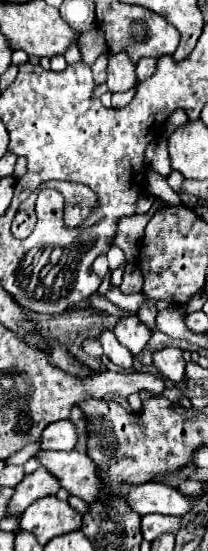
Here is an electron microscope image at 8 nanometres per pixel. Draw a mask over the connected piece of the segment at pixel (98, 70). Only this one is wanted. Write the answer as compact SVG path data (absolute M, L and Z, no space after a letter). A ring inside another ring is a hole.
M105 52L105 54L101 54L101 56L95 60L95 64L91 66L93 76L95 76L95 84L103 84L105 78L107 78L107 58L109 58L109 54Z

